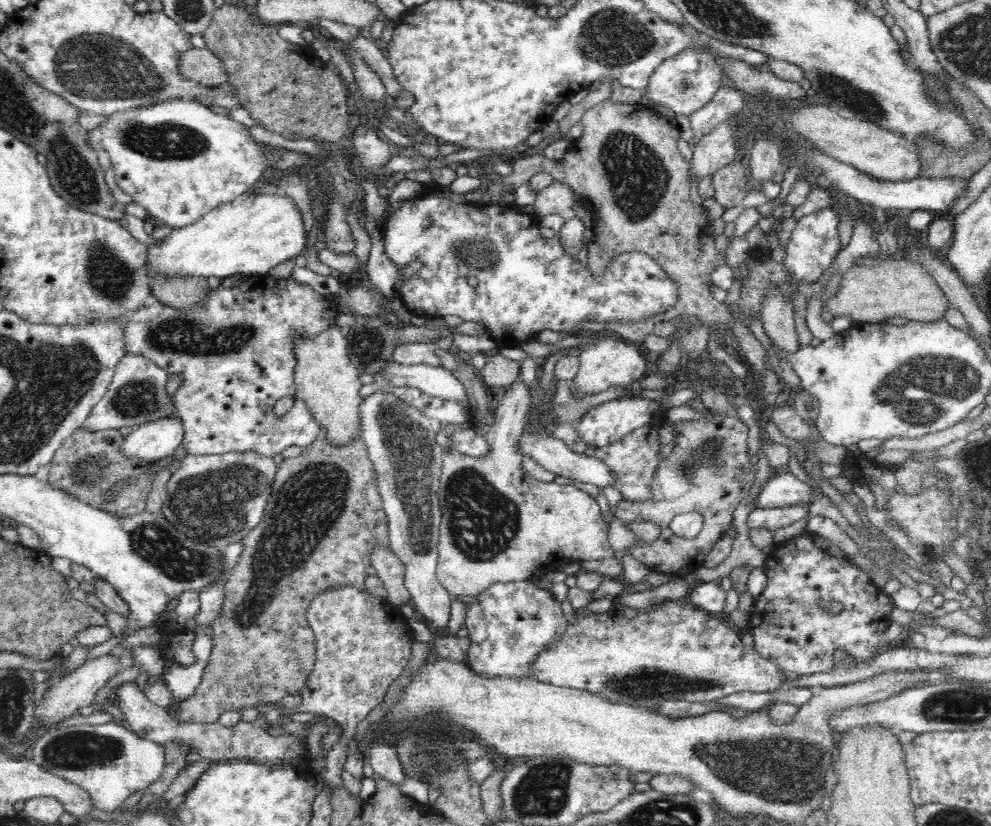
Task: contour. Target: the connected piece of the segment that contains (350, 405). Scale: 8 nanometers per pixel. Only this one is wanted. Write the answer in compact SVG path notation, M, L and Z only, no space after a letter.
M335 324L326 331L319 333L316 337L300 336L295 339L294 352L297 359L295 367L295 385L297 388L297 398L306 402L310 411L318 424L327 430L329 441L334 446L346 446L354 436L359 436L360 432L360 404L363 402L360 398L359 373L351 364L348 354L348 340L340 333L341 329Z

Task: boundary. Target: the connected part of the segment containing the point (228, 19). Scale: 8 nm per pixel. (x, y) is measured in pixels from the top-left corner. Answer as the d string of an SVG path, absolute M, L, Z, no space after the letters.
M224 4L224 6L217 8L214 11L210 26L205 30L202 36L205 47L221 59L223 67L226 69L226 81L232 85L232 91L226 93L228 93L230 97L236 97L236 99L238 99L240 106L246 108L252 119L256 121L256 125L260 125L266 129L266 131L284 137L287 141L316 139L317 141L346 142L346 136L349 134L348 127L350 126L350 113L348 113L348 106L346 105L346 102L348 102L346 99L348 98L347 87L344 85L339 75L328 70L327 64L324 64L324 62L317 57L317 53L312 49L308 49L307 46L303 47L302 45L292 44L291 42L284 40L279 35L279 28L277 25L265 25L264 23L255 22L252 16L252 9L246 11L240 6L228 6L228 4Z

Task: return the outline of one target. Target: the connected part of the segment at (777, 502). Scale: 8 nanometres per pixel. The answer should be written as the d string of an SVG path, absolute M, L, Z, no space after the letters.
M791 473L774 474L768 480L758 496L752 500L754 508L782 508L782 506L794 506L800 502L813 502L813 488L794 477Z

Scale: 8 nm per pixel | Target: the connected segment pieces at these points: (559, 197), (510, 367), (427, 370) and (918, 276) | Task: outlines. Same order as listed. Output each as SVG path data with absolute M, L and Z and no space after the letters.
M552 181L535 198L535 216L540 218L548 214L567 216L574 204L573 190L560 181Z
M496 351L487 356L486 366L481 370L481 374L483 382L488 388L510 388L511 385L520 380L522 363L516 362L516 360L508 360Z
M392 362L380 372L388 377L394 387L414 387L428 396L452 400L466 406L475 405L462 382L442 366L402 365Z
M883 257L876 259L872 266L856 262L846 270L838 290L822 304L822 311L828 312L832 318L848 317L853 324L874 323L880 326L893 321L944 319L948 302L944 291L920 263L906 258Z

